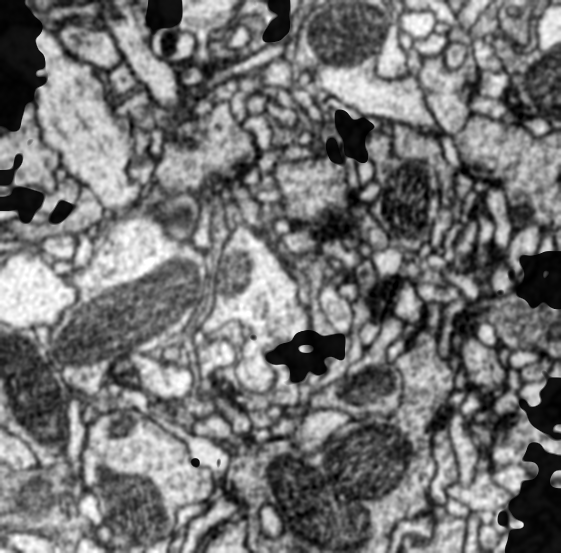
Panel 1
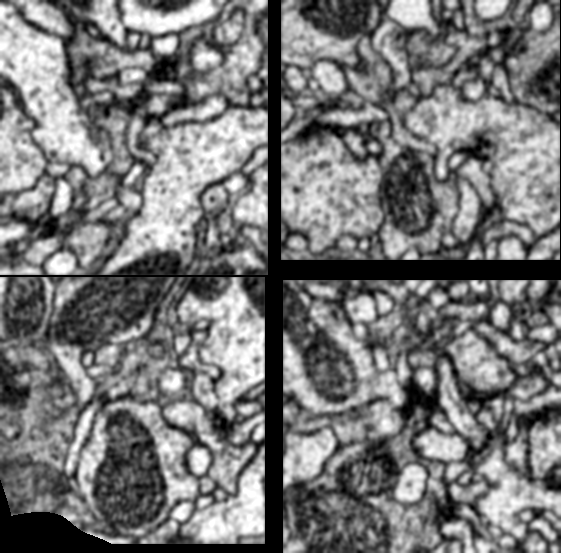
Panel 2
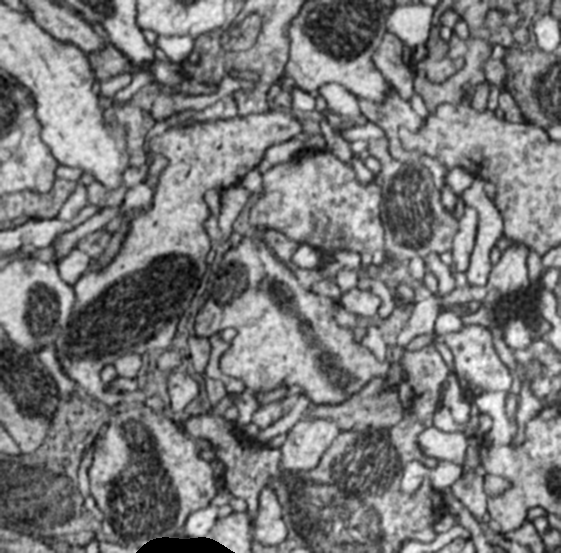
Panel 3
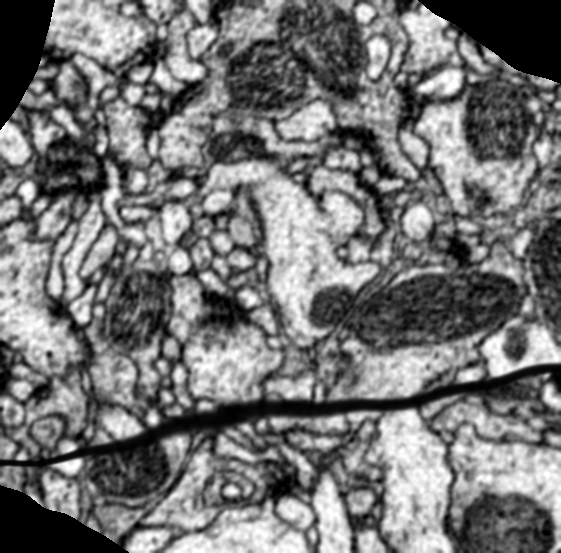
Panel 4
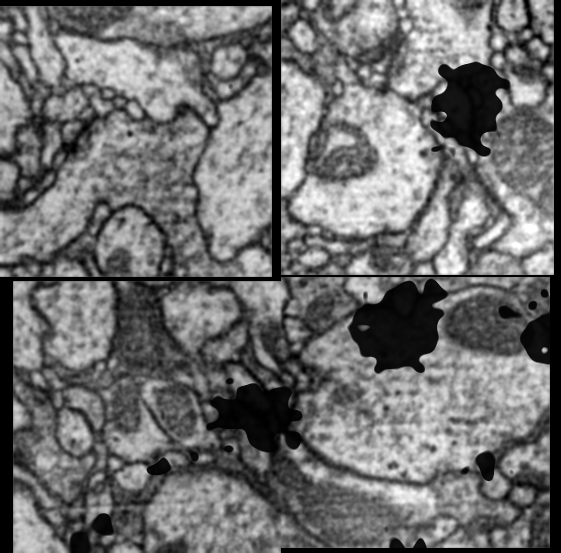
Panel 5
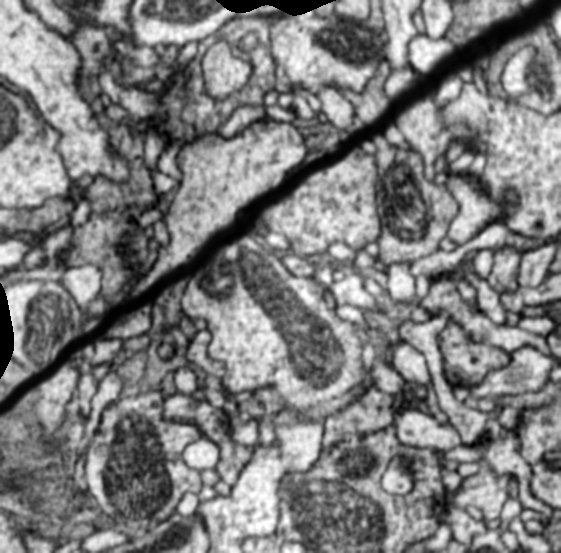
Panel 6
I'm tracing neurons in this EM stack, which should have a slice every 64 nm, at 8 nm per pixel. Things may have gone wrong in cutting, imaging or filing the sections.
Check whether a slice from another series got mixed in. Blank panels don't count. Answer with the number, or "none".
5

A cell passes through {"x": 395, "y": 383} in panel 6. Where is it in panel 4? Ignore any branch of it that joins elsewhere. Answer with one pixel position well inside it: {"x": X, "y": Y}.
{"x": 312, "y": 288}

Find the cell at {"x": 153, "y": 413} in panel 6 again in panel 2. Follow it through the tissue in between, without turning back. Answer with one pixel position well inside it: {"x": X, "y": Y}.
{"x": 132, "y": 473}

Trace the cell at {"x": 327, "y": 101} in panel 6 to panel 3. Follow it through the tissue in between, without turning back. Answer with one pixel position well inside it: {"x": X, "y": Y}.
{"x": 338, "y": 100}

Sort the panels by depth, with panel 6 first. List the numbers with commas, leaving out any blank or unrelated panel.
6, 2, 3, 4, 1

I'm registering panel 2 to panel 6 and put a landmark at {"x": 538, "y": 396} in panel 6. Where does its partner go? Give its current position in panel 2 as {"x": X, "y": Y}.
{"x": 545, "y": 406}

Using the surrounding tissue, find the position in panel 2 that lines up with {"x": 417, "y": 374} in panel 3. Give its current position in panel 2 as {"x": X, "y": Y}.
{"x": 419, "y": 377}

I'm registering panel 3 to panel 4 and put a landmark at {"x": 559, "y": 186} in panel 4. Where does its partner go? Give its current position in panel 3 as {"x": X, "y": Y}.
{"x": 56, "y": 467}

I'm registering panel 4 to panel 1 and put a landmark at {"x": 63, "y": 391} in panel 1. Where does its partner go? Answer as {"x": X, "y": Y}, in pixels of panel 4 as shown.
{"x": 526, "y": 255}

